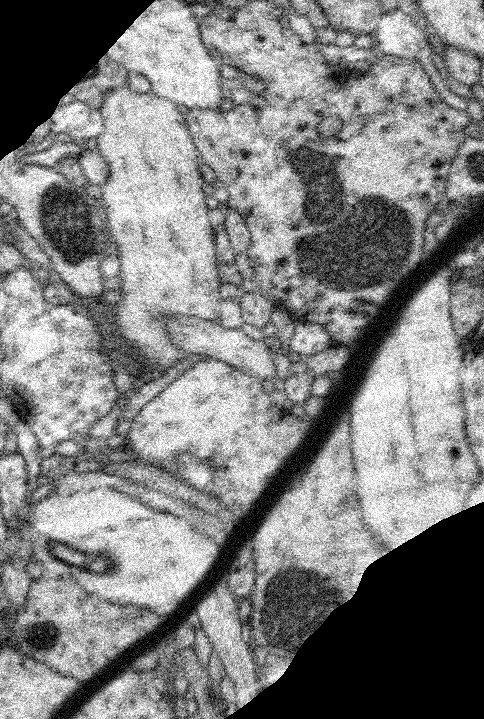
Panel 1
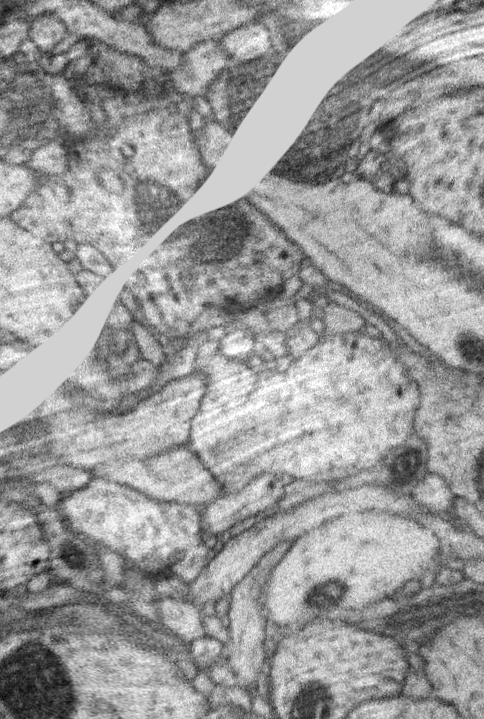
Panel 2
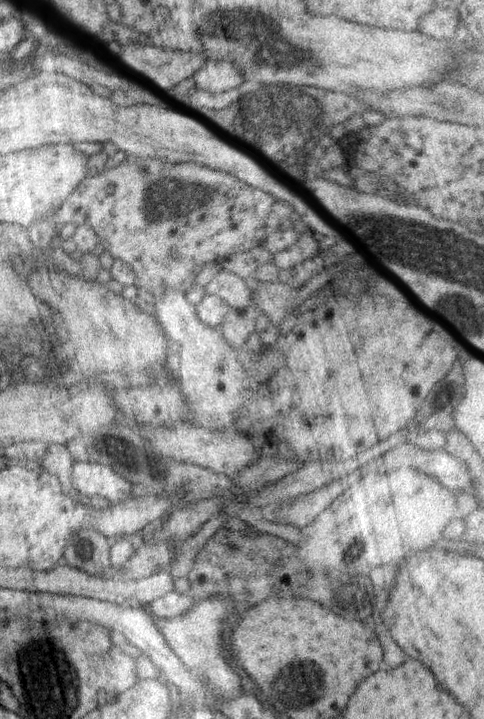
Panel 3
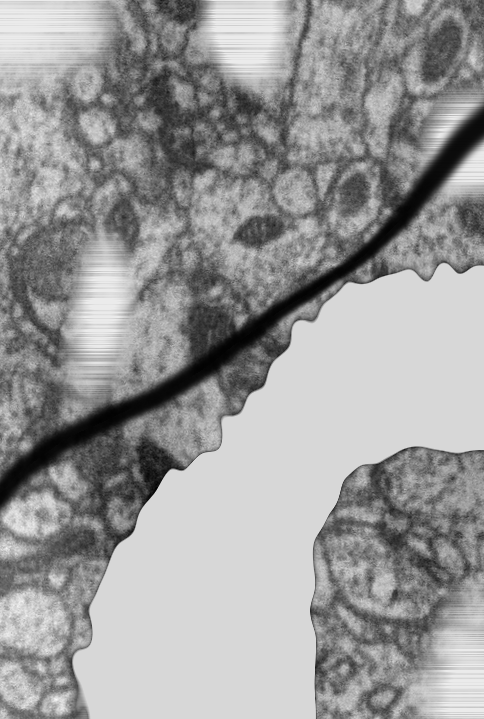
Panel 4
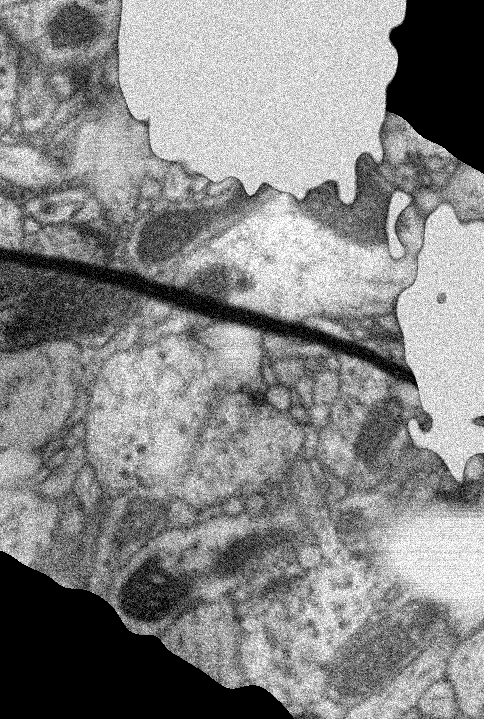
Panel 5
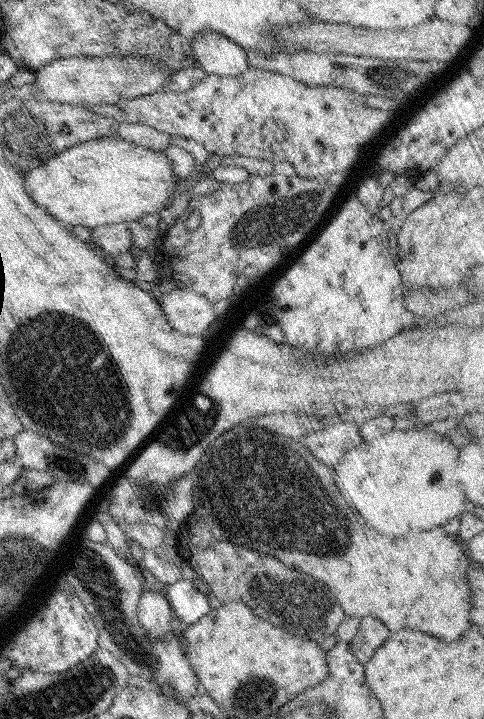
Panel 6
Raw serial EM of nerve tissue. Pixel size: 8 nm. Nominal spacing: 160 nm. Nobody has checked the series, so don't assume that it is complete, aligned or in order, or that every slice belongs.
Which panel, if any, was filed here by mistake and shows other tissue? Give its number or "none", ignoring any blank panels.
4

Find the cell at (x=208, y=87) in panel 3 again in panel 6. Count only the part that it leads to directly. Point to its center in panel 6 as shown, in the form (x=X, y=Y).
(x=215, y=54)

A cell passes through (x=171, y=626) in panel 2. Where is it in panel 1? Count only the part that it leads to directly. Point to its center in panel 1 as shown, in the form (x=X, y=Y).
(x=11, y=476)

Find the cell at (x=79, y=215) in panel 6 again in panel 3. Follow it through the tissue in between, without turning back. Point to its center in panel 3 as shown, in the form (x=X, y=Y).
(x=26, y=187)

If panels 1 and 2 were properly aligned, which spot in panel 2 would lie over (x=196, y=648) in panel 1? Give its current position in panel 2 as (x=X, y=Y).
(x=467, y=590)

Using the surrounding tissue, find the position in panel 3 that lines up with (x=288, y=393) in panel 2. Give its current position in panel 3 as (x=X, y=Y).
(x=285, y=369)

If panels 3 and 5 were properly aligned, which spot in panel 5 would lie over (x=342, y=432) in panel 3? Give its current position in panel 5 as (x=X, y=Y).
(x=126, y=364)

